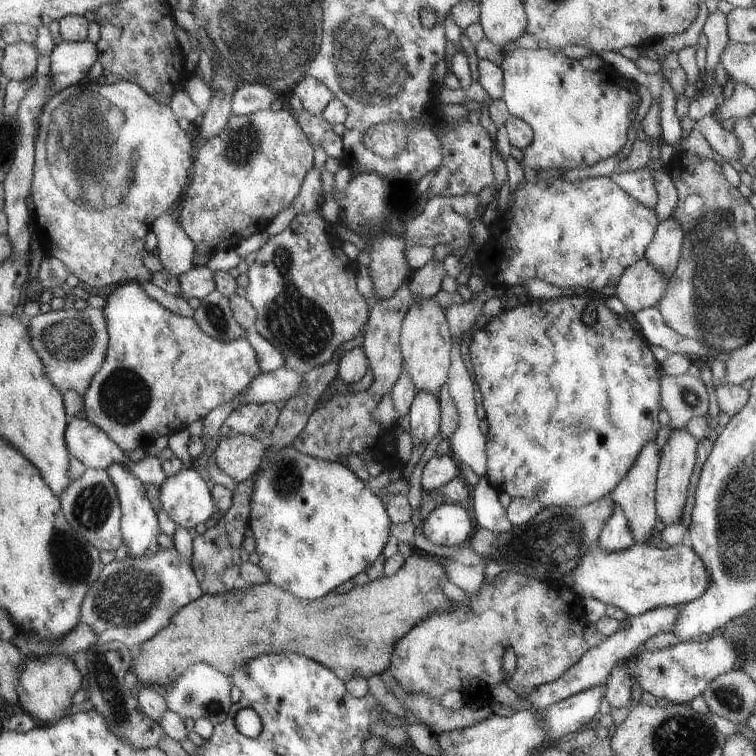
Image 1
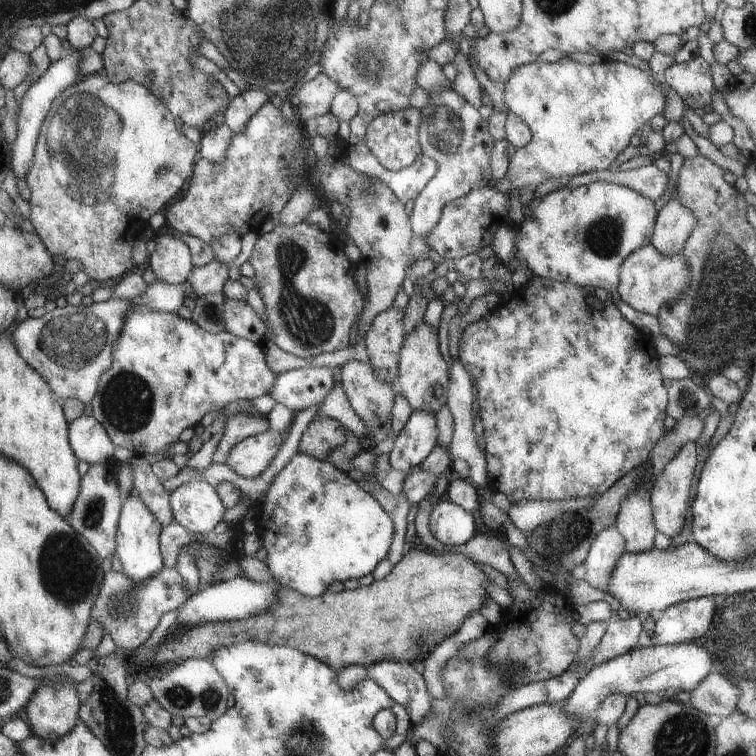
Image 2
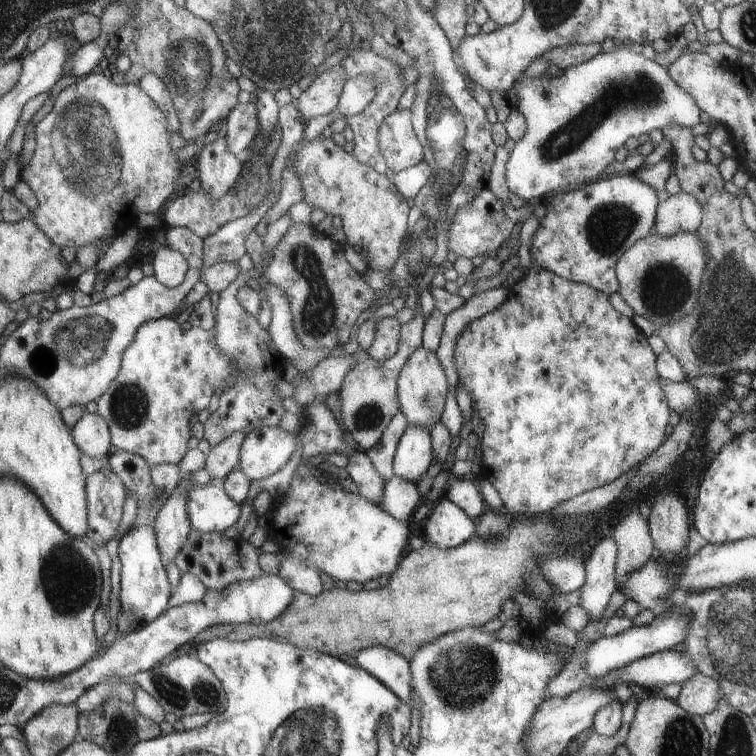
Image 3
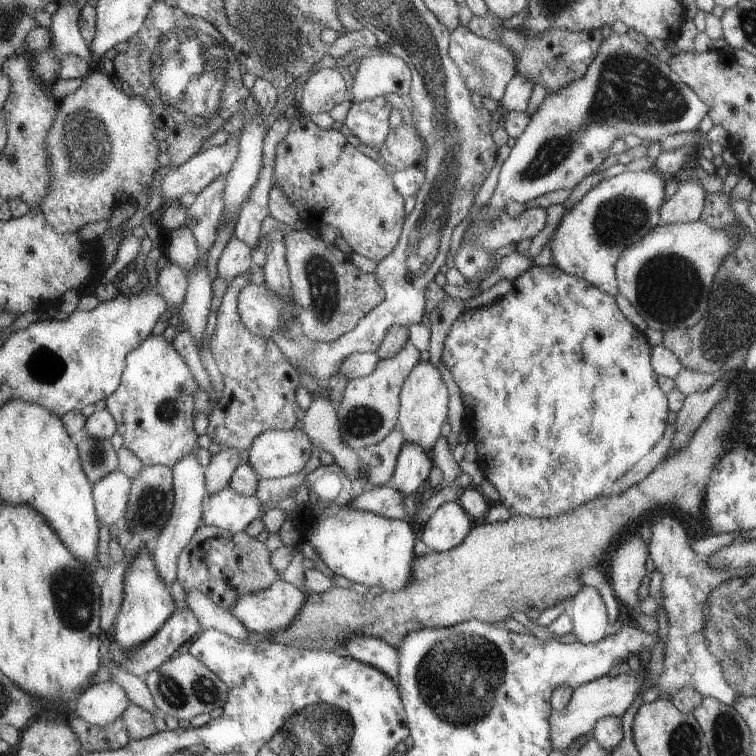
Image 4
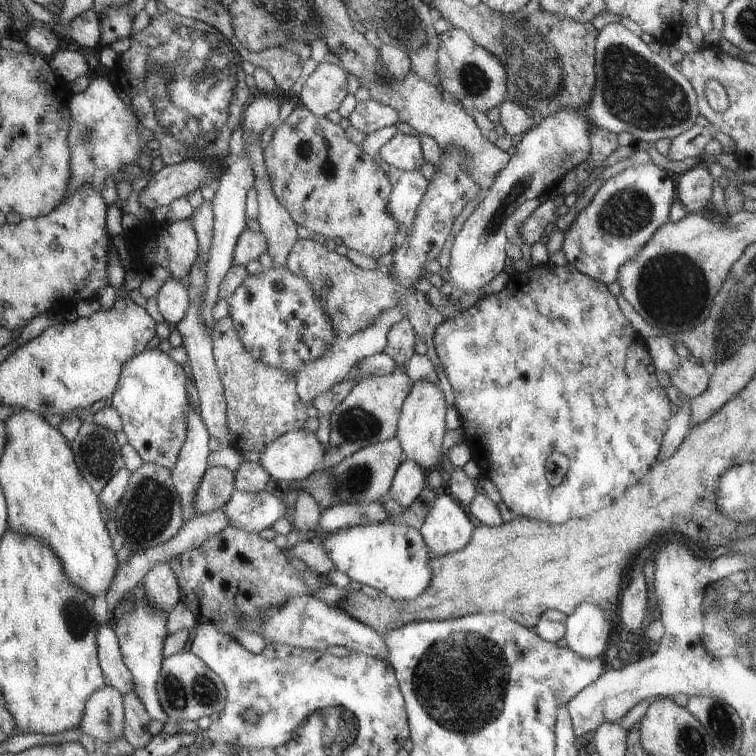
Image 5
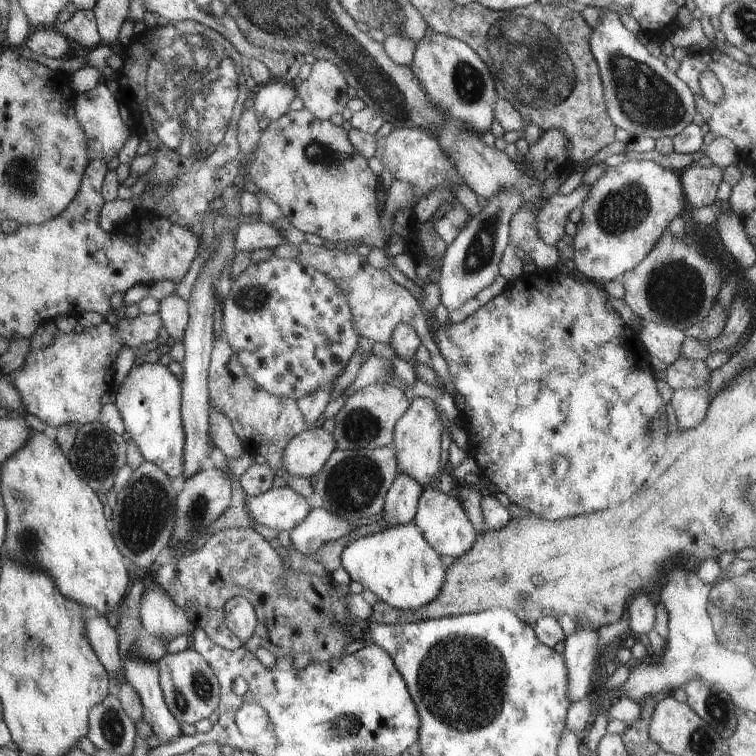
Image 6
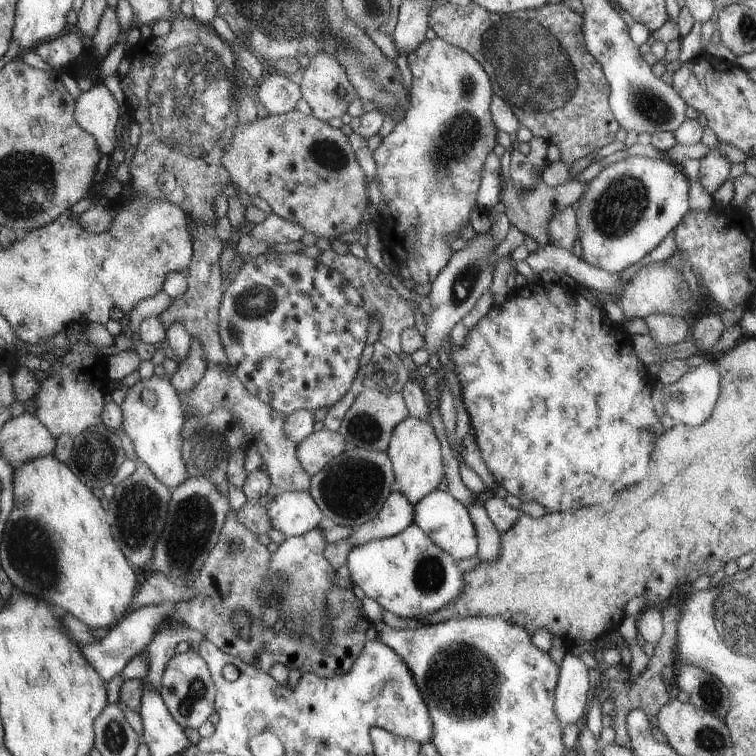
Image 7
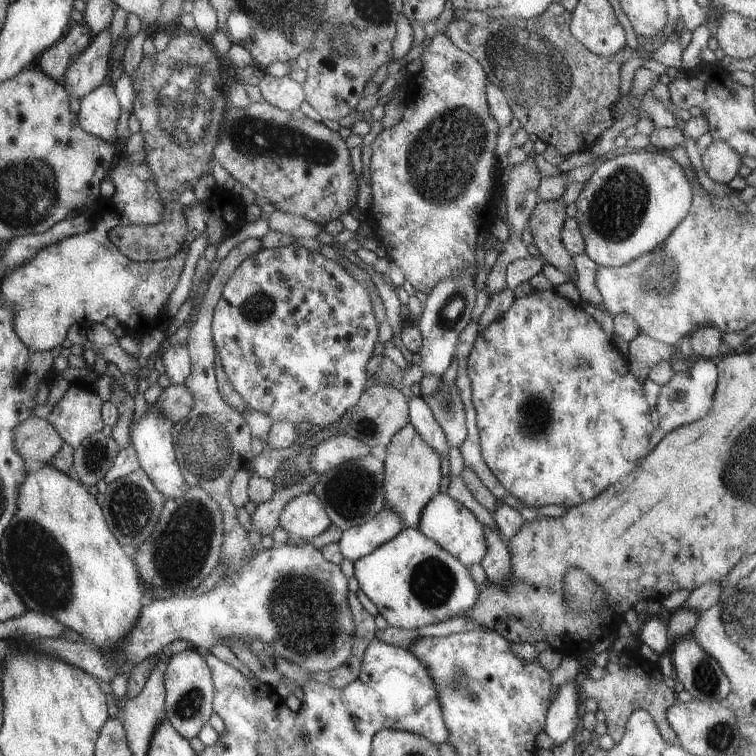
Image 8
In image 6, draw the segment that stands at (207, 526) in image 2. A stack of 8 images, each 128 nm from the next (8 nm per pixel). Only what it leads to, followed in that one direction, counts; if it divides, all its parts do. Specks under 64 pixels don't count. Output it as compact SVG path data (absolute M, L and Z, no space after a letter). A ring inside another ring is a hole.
M289 487L270 488L260 496L245 498L246 510L254 518L254 525L278 531L290 532L301 525L315 507L314 499L306 499Z

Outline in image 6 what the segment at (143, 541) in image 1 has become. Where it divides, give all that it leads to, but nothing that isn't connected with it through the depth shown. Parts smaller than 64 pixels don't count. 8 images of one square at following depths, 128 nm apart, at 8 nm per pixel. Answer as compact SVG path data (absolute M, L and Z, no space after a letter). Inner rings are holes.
M128 655L124 660L124 669L125 681L132 684L140 696L143 719L160 738L162 744L174 742L174 738L182 736L181 724L166 705L158 665Z

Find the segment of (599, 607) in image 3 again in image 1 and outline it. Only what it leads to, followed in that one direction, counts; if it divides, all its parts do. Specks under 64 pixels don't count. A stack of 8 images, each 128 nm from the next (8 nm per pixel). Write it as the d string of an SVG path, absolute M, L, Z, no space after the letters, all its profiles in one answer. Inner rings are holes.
M622 507L614 509L612 516L606 521L605 528L602 529L599 546L607 552L621 551L634 543L632 529Z

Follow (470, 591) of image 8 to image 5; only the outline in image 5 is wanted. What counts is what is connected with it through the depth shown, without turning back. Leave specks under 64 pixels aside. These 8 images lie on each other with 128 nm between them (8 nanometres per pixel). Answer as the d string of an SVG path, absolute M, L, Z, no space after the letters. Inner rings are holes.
M372 522L338 530L321 542L334 567L360 584L368 585L394 601L408 601L418 598L430 588L434 570L430 568L429 547L421 532L406 524Z

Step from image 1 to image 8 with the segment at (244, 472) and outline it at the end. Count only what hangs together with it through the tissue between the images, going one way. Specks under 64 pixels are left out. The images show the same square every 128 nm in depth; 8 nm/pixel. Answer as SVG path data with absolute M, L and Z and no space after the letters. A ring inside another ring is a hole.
M334 434L314 447L310 460L311 471L322 475L340 464L360 460L370 452L371 447L366 446L364 442L345 434Z

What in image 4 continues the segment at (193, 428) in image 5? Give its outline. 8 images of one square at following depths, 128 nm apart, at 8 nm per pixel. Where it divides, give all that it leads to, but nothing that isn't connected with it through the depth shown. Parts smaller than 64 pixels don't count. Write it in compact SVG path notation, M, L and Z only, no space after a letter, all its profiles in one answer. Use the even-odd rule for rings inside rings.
M197 451L186 454L182 461L179 461L171 470L173 474L174 488L174 510L166 522L166 526L160 532L157 540L153 543L154 551L152 558L154 566L157 567L158 574L166 586L171 587L172 582L177 579L177 563L179 555L184 546L190 543L192 536L201 528L201 518L203 514L202 501L207 495L206 492L206 468L197 459Z

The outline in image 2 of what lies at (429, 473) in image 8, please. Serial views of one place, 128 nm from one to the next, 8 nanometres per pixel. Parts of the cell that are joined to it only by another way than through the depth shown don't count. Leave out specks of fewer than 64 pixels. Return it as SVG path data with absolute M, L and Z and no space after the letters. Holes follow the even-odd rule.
M422 321L417 329L405 337L404 348L401 349L400 376L396 380L396 389L405 396L405 399L414 409L420 409L436 414L442 404L446 402L448 392L448 372L450 366L446 364L444 356L438 350L438 336L436 328Z

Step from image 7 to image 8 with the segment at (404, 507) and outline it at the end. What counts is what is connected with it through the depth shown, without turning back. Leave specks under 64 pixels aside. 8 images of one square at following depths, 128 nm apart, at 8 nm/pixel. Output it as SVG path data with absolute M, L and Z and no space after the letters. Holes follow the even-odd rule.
M385 507L364 524L344 530L338 543L340 552L344 558L356 562L395 538L403 529L402 518L398 518L394 510Z

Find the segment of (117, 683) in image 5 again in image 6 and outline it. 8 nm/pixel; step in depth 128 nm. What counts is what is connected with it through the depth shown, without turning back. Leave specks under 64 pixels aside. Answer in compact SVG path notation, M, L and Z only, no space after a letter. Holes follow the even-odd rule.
M106 616L85 620L86 638L90 646L101 658L101 664L110 674L110 679L122 678L122 660L119 659L119 635L115 628L108 624Z

